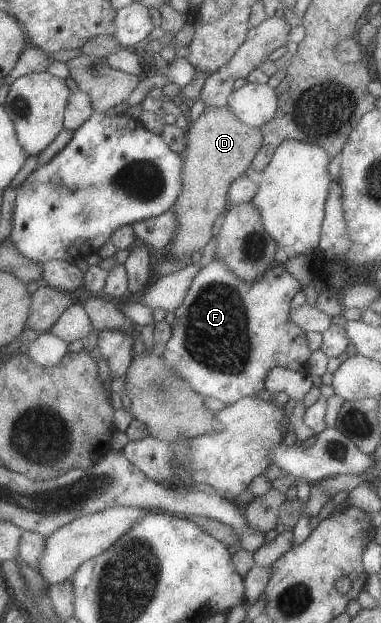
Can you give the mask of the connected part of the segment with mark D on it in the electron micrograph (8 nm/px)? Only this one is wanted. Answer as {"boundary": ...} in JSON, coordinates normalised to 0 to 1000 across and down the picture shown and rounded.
{"boundary":[[[598,170],[583,173],[538,172],[535,177],[501,188],[491,204],[491,233],[478,247],[478,302],[462,318],[454,337],[462,347],[462,376],[446,385],[446,408],[465,417],[493,417],[517,401],[549,392],[556,379],[556,360],[596,335],[598,299],[640,278],[659,263],[667,249],[682,241],[688,218],[680,205],[651,202],[630,196]]]}

